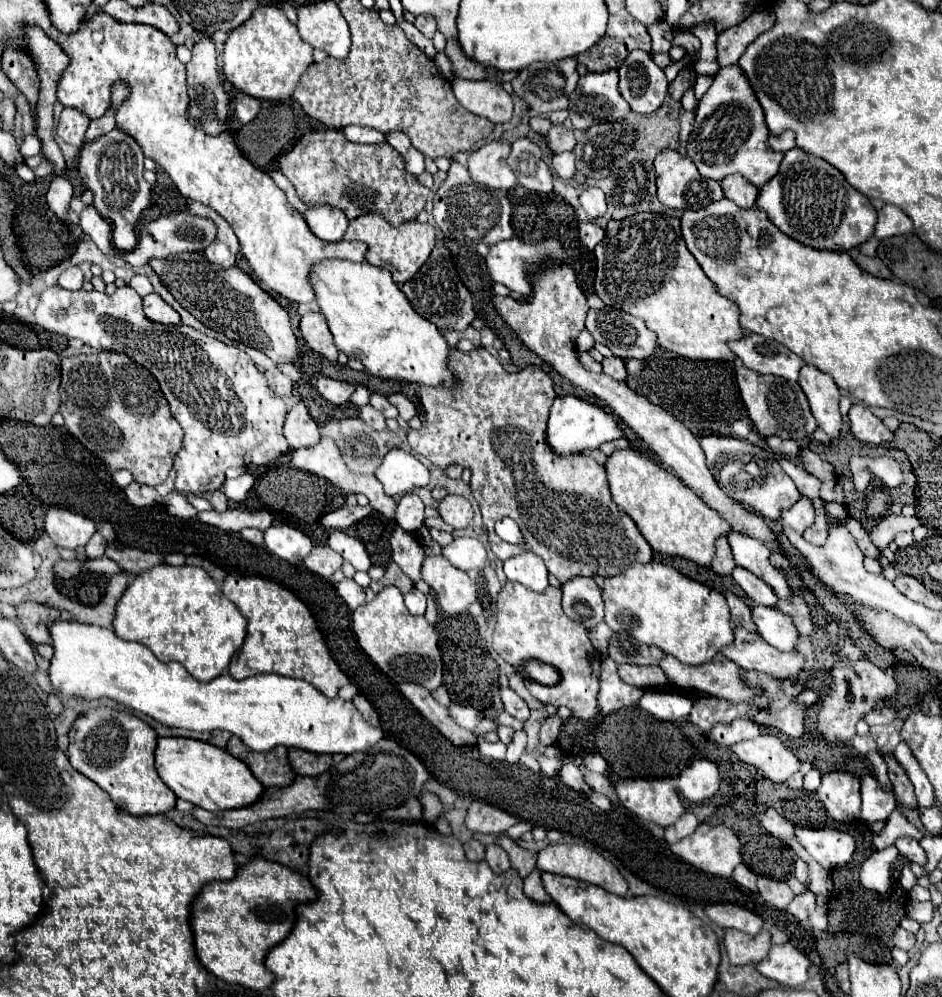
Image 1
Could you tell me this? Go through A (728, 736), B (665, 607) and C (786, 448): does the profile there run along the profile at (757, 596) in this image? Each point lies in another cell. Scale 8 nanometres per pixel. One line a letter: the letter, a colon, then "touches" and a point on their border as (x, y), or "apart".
A: apart
B: apart
C: apart

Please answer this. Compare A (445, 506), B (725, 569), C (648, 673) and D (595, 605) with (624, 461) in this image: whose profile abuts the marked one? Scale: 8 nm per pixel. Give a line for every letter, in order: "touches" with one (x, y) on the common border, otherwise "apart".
A: apart
B: touches (715, 548)
C: apart
D: apart

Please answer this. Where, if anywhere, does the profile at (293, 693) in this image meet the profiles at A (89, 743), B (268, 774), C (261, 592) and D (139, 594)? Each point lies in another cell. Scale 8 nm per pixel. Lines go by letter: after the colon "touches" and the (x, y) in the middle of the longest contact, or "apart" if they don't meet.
A: touches (128, 710)
B: touches (256, 750)
C: touches (283, 675)
D: touches (165, 661)

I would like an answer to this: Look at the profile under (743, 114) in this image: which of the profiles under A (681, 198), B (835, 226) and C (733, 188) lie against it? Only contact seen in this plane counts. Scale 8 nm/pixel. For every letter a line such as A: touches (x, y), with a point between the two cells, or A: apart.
A: touches (699, 171)
B: touches (775, 173)
C: touches (742, 177)

